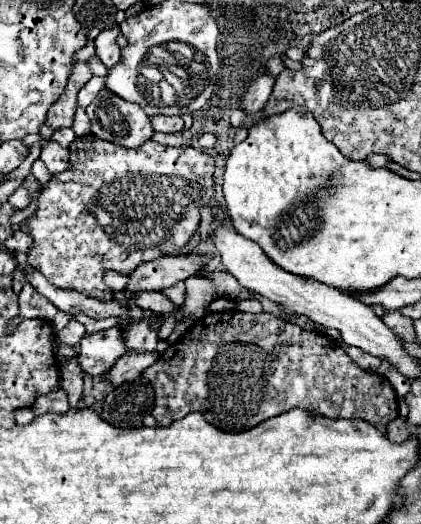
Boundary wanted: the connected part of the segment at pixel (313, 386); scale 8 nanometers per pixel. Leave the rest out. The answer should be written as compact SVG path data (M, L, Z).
M208 313L176 341L172 343L160 359L142 373L144 379L154 387L154 411L158 425L168 425L182 419L190 411L200 411L208 423L222 431L244 431L260 421L280 415L292 407L304 407L308 411L342 417L342 419L368 419L376 427L386 427L398 417L396 391L384 375L360 369L340 347L336 339L324 333L306 331L298 325L276 319L270 313Z

